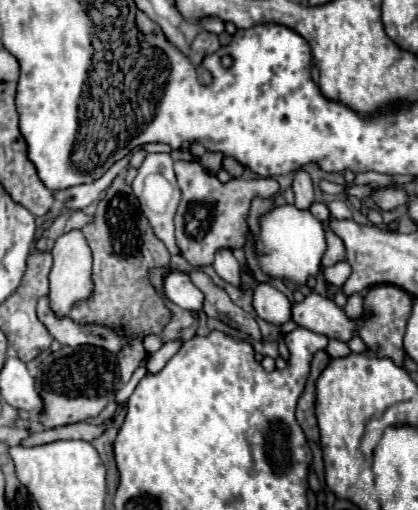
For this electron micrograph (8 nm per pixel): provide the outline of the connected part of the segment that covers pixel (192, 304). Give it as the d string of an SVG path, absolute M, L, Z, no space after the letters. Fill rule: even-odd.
M168 272L164 276L164 294L180 308L184 310L202 310L204 304L204 294L192 284L190 276L184 272Z

